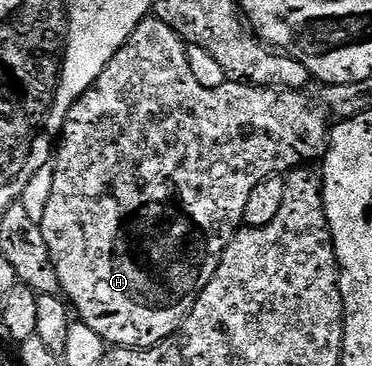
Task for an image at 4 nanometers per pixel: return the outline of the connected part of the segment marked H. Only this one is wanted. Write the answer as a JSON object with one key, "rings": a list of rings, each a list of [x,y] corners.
{"rings":[[[149,16],[140,22],[126,44],[118,48],[110,64],[106,64],[102,76],[98,76],[92,89],[85,92],[70,108],[54,150],[52,195],[50,200],[46,200],[46,212],[38,225],[46,242],[48,259],[58,276],[59,293],[74,311],[75,317],[113,347],[127,346],[129,350],[145,350],[148,346],[169,341],[175,335],[172,333],[181,329],[184,319],[194,308],[196,298],[206,288],[206,284],[210,284],[214,272],[218,272],[224,250],[235,238],[236,231],[241,229],[250,192],[254,192],[262,180],[284,176],[303,167],[304,158],[312,158],[316,153],[317,157],[325,149],[330,133],[329,115],[319,105],[312,106],[306,95],[298,90],[281,92],[231,80],[225,81],[218,88],[202,88],[202,84],[198,84],[190,72],[188,46],[184,39],[179,38],[158,17]]]}

